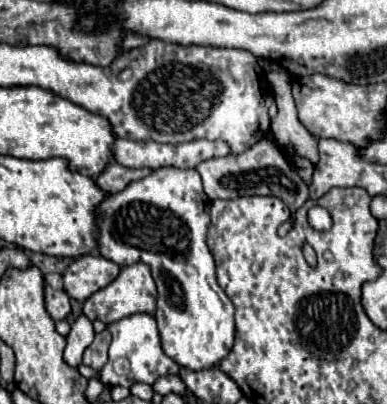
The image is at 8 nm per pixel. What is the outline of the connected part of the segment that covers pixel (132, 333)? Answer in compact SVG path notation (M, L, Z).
M131 314L125 320L109 324L109 330L113 334L111 346L109 346L109 360L99 370L99 378L103 386L133 386L135 382L153 384L157 378L167 374L179 374L179 364L171 360L161 350L157 322L149 314Z

